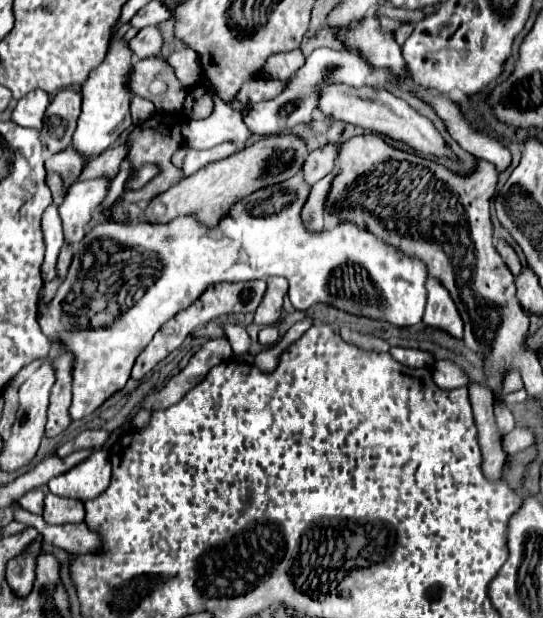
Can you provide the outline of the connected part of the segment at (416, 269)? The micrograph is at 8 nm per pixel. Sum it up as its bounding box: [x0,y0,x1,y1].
[39,174,427,420]

